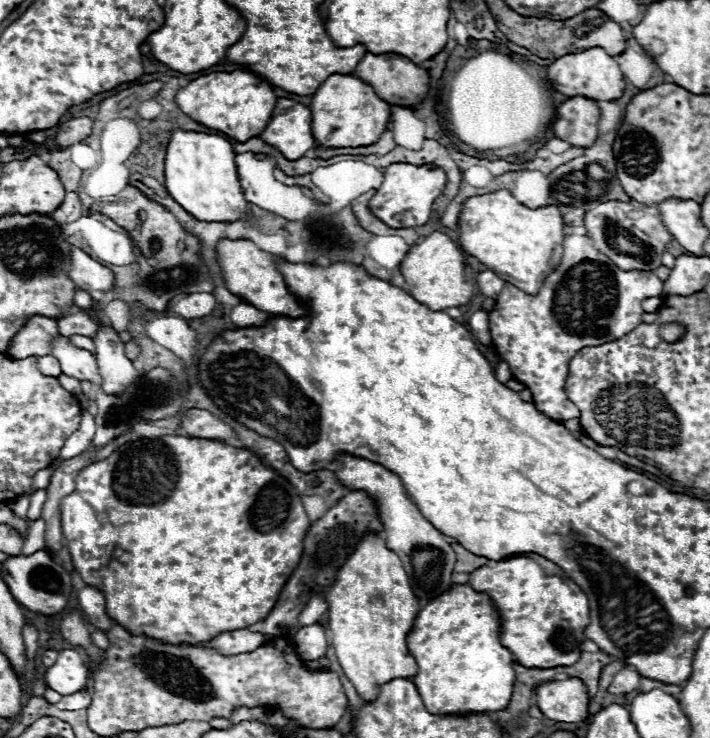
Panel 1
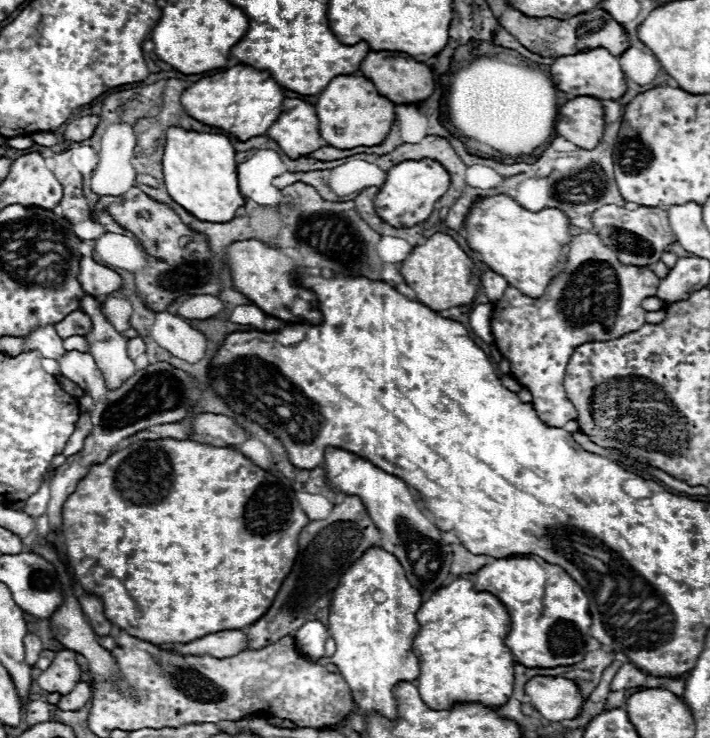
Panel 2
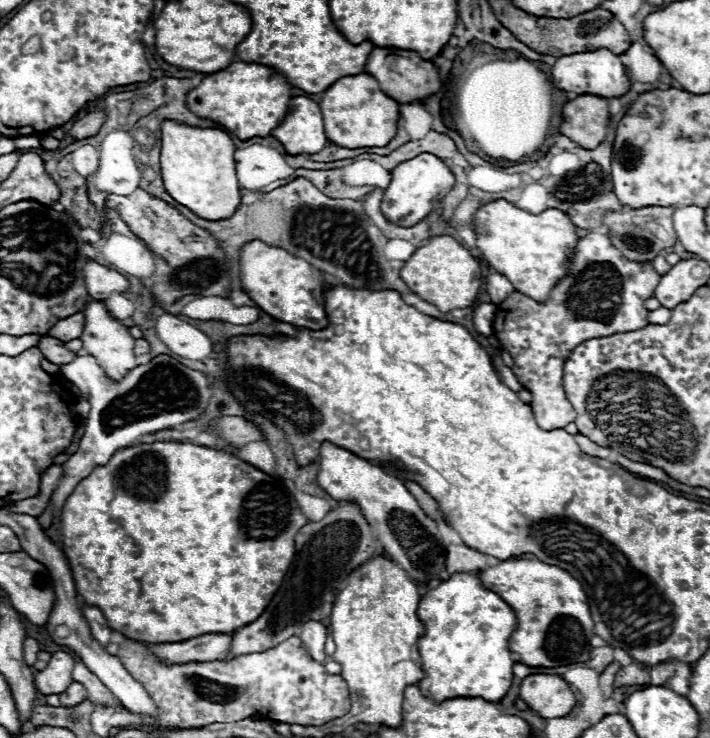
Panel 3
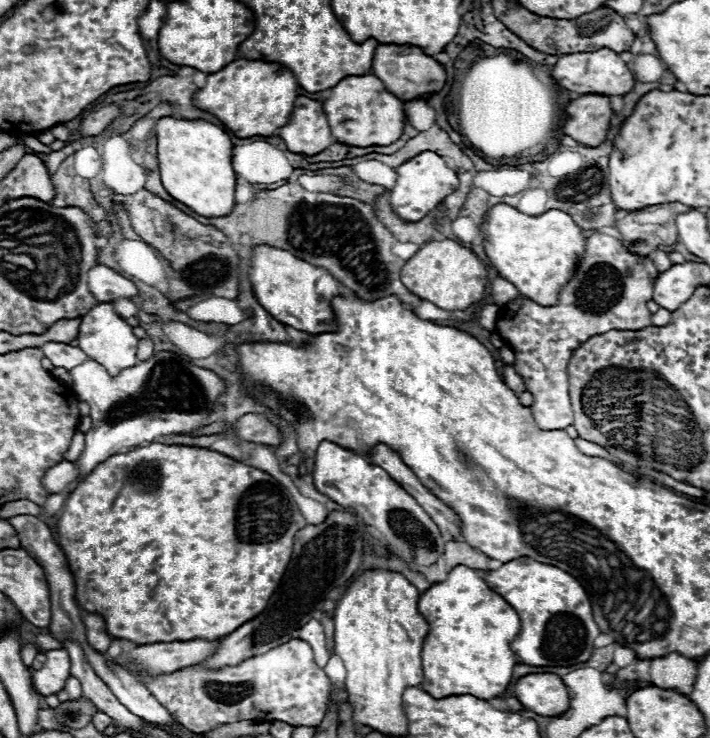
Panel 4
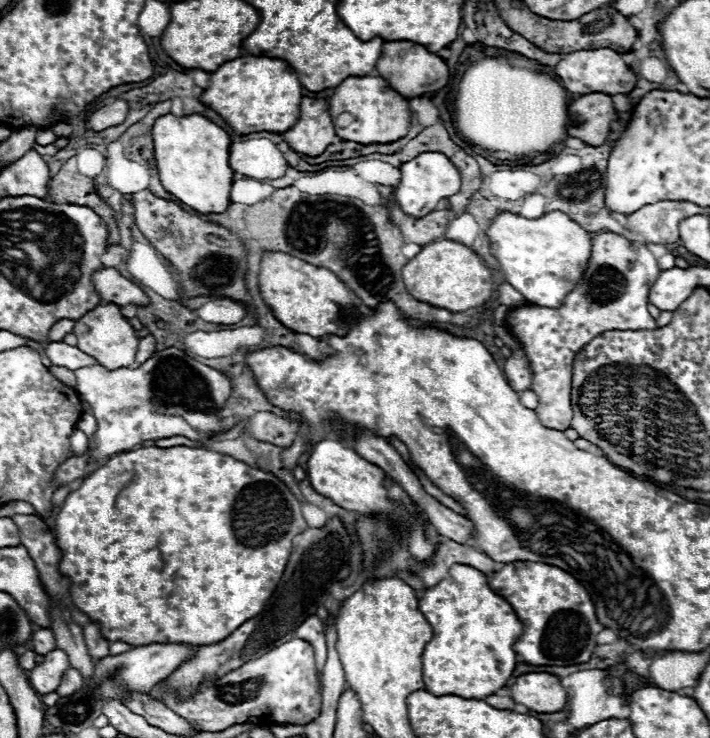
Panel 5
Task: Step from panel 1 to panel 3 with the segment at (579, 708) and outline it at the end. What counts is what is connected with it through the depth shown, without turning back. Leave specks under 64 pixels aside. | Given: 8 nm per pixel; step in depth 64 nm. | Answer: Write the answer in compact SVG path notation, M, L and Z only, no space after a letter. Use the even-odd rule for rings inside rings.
M530 674L520 684L520 698L542 718L568 716L576 706L576 694L560 676Z

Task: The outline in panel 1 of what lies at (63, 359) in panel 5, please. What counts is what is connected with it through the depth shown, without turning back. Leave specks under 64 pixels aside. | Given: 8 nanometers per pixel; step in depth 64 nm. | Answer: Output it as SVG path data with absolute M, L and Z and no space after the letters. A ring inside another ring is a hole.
M32 316L18 332L12 336L12 348L8 354L12 358L48 356L52 352L50 340L58 334L58 320L46 316Z

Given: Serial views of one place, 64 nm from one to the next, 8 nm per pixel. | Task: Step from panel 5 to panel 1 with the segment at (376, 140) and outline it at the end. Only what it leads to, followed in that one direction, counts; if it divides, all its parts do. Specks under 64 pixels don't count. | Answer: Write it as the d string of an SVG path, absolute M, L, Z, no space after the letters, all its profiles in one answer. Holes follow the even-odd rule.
M344 74L328 76L318 92L312 94L312 102L308 108L312 112L312 136L322 148L370 146L386 130L390 118L390 104L380 100L372 86Z

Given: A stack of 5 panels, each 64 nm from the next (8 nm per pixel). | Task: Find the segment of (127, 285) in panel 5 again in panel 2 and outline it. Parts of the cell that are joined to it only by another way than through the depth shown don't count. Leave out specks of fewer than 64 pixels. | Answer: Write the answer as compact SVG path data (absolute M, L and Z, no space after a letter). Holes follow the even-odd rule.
M80 256L80 270L78 270L78 282L82 284L82 290L92 296L106 296L120 288L122 278L110 270L108 266L98 264L96 260L88 256Z

